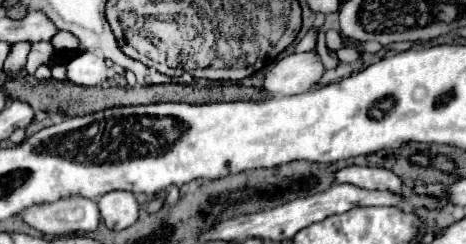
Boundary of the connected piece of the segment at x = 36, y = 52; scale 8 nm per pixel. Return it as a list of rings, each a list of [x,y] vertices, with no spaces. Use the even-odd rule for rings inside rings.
[[[35,42],[35,44],[31,46],[31,54],[29,54],[29,62],[27,62],[25,70],[27,70],[29,74],[35,74],[35,70],[37,70],[39,66],[43,66],[43,64],[49,66],[49,64],[53,62],[55,54],[57,54],[57,50],[55,50],[55,46],[53,46],[51,42]]]

